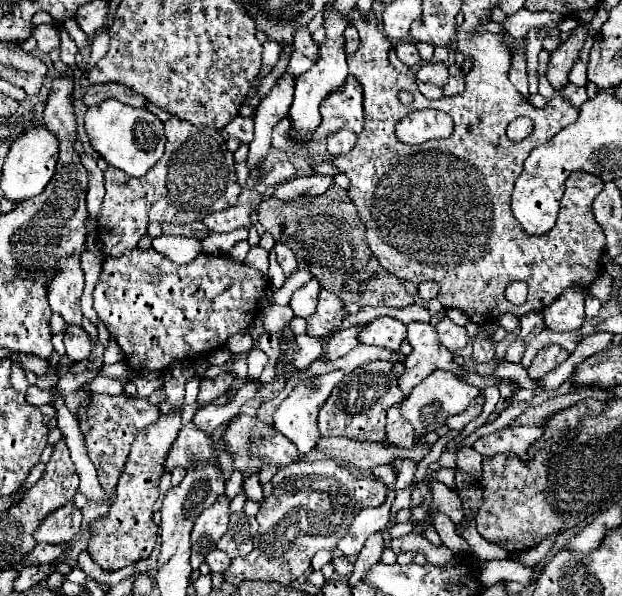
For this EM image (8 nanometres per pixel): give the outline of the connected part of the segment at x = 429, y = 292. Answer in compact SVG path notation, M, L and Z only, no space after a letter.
M422 283L422 285L418 285L418 293L420 293L420 297L422 297L424 301L434 299L434 297L438 295L438 291L440 291L438 283Z

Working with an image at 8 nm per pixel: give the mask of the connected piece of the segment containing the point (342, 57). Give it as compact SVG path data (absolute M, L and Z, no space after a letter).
M332 9L328 13L330 13L330 17L324 21L326 41L320 47L320 59L310 71L296 77L294 103L292 103L290 113L288 113L290 121L292 121L288 135L298 143L306 143L306 141L312 139L312 133L318 129L318 125L322 121L322 117L320 117L322 99L326 99L326 95L342 89L344 83L346 83L346 77L348 77L348 65L346 65L346 53L344 53L344 29L348 27L348 21Z

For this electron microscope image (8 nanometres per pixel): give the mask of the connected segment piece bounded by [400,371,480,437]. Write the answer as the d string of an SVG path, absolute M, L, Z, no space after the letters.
M434 371L430 377L426 377L422 383L418 383L412 393L400 403L400 411L404 415L406 421L410 421L410 425L414 427L414 435L422 437L426 433L434 433L438 431L448 417L462 413L468 403L480 395L478 387L466 385L460 379L456 379L456 375L452 371Z

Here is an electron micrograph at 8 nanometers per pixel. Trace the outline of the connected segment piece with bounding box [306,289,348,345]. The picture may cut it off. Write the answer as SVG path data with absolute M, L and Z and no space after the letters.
M322 289L320 297L318 297L316 313L306 319L306 323L308 323L306 335L322 339L322 345L326 345L328 339L334 335L334 331L342 325L342 321L346 317L348 317L348 313L344 311L342 299L338 299L338 295L334 295L334 293Z

